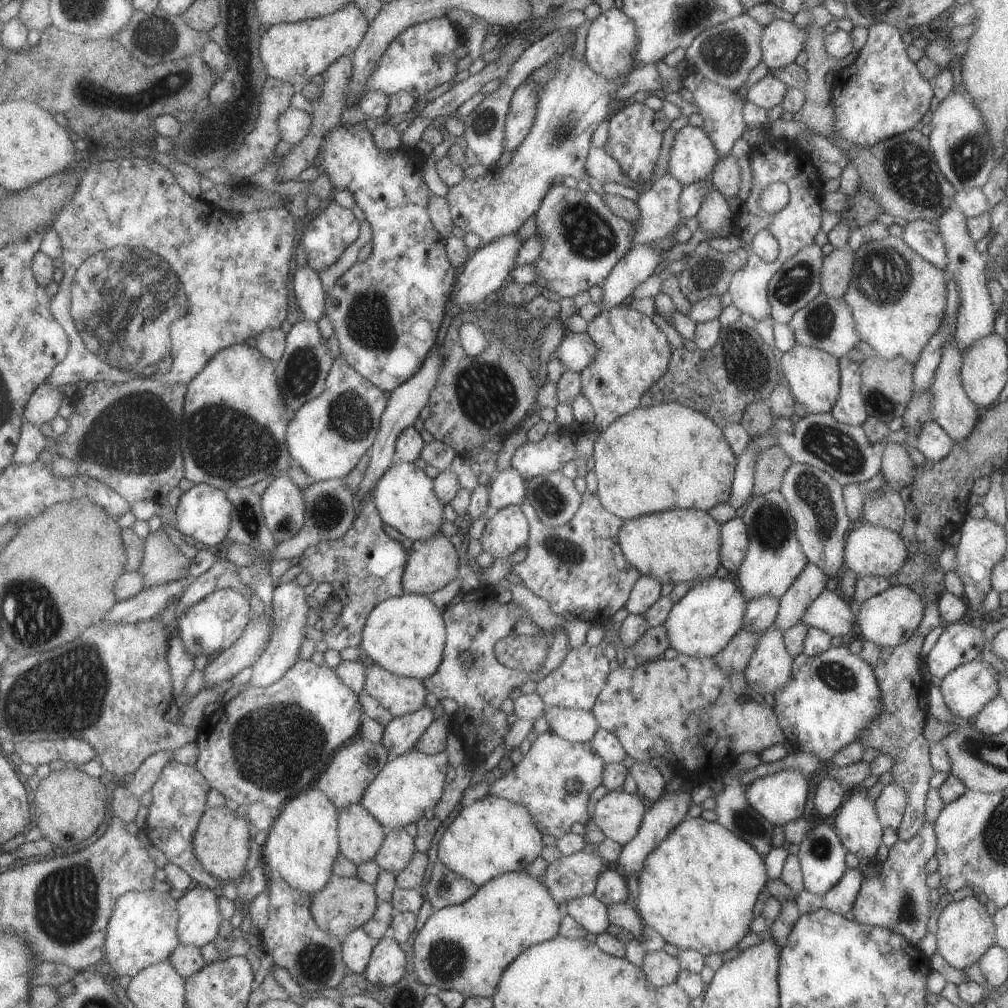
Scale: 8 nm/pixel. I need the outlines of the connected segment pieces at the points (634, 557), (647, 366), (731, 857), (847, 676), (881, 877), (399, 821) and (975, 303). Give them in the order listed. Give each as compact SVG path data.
M674 509L625 520L619 532L620 546L628 562L642 576L652 576L661 585L709 579L722 566L720 524L708 513L698 509Z
M623 305L600 311L588 321L587 333L598 346L598 354L580 373L581 394L596 412L593 425L599 432L641 405L643 392L666 374L674 348L651 316Z
M687 816L644 860L638 898L632 903L645 925L654 928L667 943L682 950L697 950L702 956L721 955L735 948L750 931L756 900L769 881L764 857L754 846L720 823Z
M846 646L830 647L820 656L809 657L802 653L792 661L792 676L784 688L776 692L773 706L778 724L787 742L802 752L816 754L818 760L828 762L844 746L860 738L860 730L872 726L882 712L882 692L876 680L874 668L860 655L853 654Z
M928 818L912 840L896 841L889 848L888 858L880 865L880 874L872 878L864 876L864 882L854 902L855 920L863 925L888 928L918 947L928 934L928 918L932 913L931 891L926 884L929 875L926 865L935 856L936 847L935 826L930 824Z
M416 750L399 756L382 770L361 803L389 830L404 829L409 824L420 822L424 816L428 817L440 804L448 788L448 770L450 758L445 751L440 754L424 754Z
M948 208L935 223L946 246L944 274L948 281L952 280L958 286L960 292L960 314L958 314L958 326L954 338L960 348L960 354L964 354L978 338L994 334L994 323L999 313L986 284L985 255L976 250L976 243L968 234L967 216L960 208Z

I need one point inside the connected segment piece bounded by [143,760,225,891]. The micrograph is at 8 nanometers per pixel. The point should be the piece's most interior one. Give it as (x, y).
(179, 800)

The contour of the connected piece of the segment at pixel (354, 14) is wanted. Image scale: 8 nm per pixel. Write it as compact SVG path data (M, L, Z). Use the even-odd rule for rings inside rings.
M350 2L346 8L330 16L274 25L265 32L262 39L262 62L270 77L306 85L314 76L324 75L340 58L354 57L370 28L370 20L357 2Z

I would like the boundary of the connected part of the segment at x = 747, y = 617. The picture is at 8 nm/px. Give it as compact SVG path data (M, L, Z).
M760 596L747 602L742 628L754 630L754 632L764 632L770 629L779 612L779 599L774 596Z

